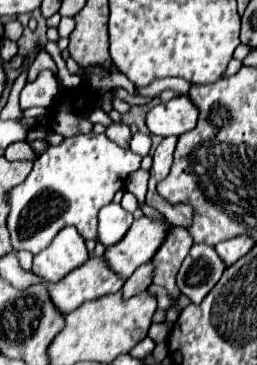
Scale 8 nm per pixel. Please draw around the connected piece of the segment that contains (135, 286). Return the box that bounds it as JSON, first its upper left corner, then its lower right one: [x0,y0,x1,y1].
[122,263,154,299]

